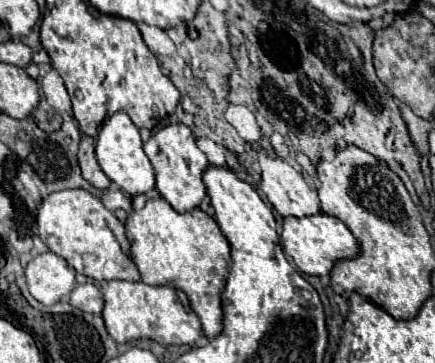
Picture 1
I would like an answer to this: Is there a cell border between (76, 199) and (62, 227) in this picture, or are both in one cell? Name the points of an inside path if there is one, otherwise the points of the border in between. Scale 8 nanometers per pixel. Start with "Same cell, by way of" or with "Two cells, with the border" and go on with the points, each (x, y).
Same cell, by way of (76, 215)

